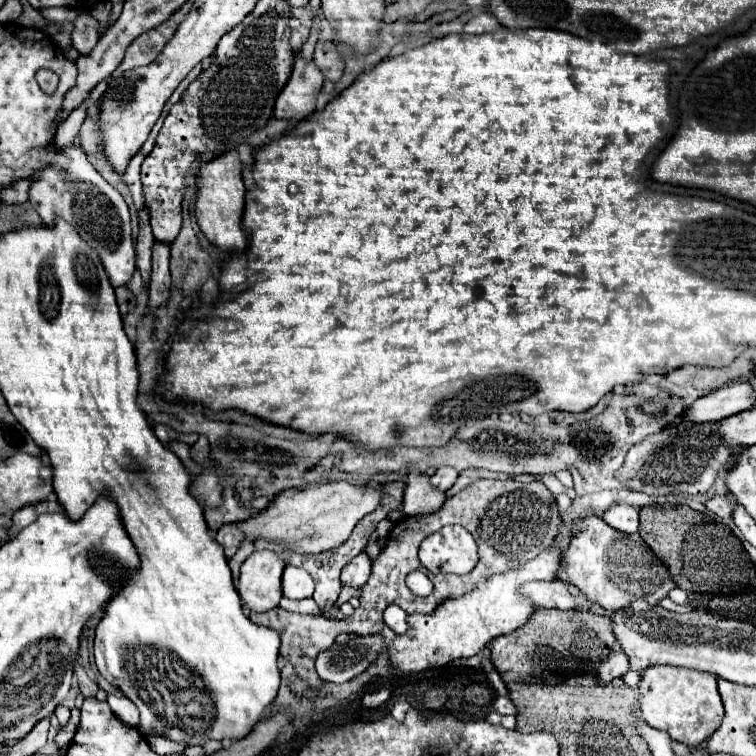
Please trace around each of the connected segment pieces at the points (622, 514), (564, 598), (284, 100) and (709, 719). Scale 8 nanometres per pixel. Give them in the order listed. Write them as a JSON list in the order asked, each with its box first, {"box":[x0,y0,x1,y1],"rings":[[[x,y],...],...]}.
[{"box":[602,503,638,533],"rings":[[[614,503],[602,515],[602,519],[622,533],[636,533],[638,531],[638,507],[628,503]]]},{"box":[520,579,610,615],"rings":[[[556,579],[556,581],[534,581],[534,583],[528,583],[528,585],[524,585],[524,589],[520,589],[520,593],[524,593],[524,597],[528,597],[536,605],[536,609],[542,609],[542,607],[592,609],[598,615],[610,615],[600,605],[594,605],[590,601],[586,601],[584,605],[578,605],[576,599],[568,593],[566,583],[562,583],[560,579]]]},{"box":[274,53,324,121],"rings":[[[300,53],[294,55],[292,75],[280,97],[276,99],[274,115],[278,119],[300,121],[316,111],[316,95],[322,89],[324,75],[314,61],[306,61]]]},{"box":[638,667,724,747],"rings":[[[648,667],[638,685],[640,711],[648,725],[684,743],[688,747],[702,745],[722,723],[724,707],[720,701],[716,677],[712,673],[702,673],[684,667]]]}]

